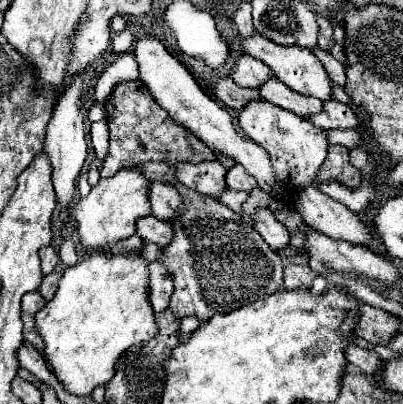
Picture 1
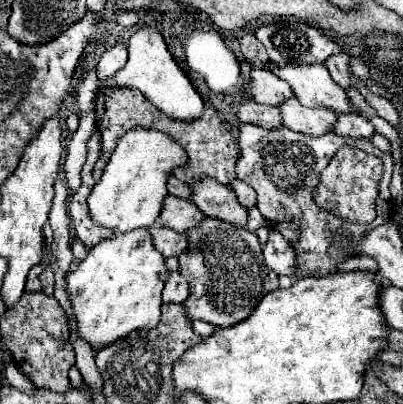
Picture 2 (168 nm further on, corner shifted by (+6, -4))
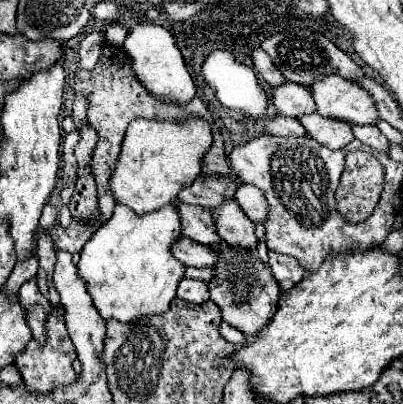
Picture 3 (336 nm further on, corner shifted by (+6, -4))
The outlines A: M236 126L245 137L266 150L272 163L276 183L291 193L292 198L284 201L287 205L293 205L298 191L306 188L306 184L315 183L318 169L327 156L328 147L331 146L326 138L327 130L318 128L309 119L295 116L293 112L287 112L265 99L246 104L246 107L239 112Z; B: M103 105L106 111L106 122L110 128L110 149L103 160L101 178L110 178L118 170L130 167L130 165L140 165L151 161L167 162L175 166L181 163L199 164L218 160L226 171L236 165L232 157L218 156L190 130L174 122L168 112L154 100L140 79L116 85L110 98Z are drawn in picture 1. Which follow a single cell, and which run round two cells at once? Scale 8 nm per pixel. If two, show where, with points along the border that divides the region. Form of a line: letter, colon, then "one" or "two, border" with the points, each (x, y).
A: one
B: one

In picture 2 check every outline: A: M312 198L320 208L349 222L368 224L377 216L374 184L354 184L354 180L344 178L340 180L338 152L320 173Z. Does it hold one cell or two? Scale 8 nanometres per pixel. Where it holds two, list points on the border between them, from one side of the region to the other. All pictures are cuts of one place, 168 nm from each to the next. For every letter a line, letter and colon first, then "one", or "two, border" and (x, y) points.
A: one

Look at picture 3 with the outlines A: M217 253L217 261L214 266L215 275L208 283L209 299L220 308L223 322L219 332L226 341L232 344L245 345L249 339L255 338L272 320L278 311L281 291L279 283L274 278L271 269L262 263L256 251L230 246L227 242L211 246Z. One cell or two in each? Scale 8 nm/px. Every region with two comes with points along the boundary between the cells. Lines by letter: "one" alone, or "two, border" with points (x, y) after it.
A: two, border (223, 321), (227, 321), (237, 327), (248, 339)

